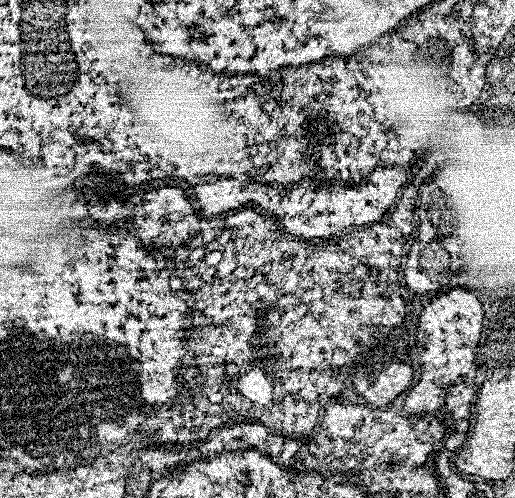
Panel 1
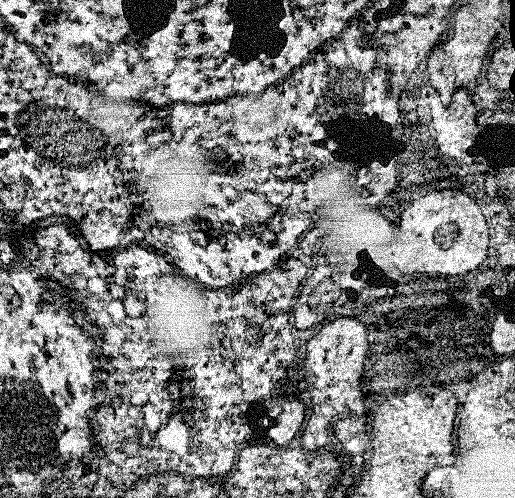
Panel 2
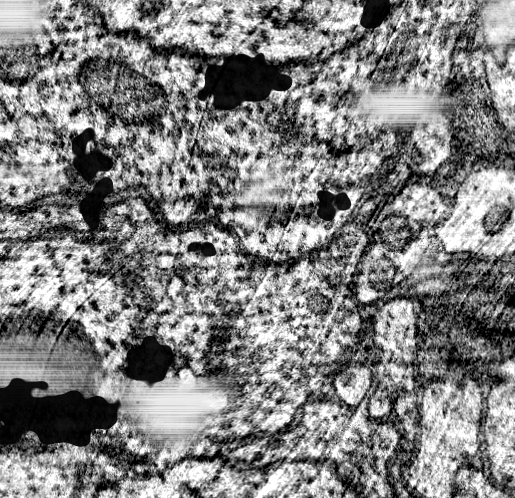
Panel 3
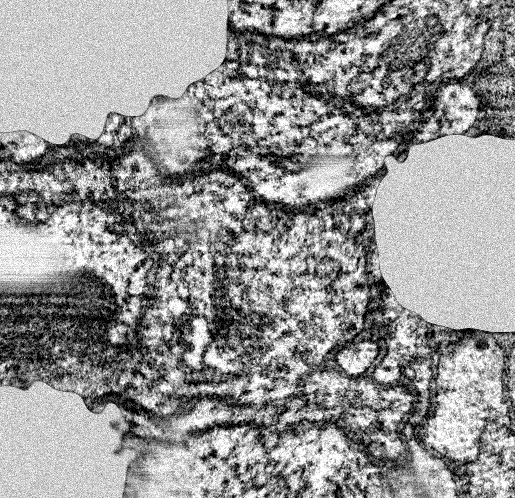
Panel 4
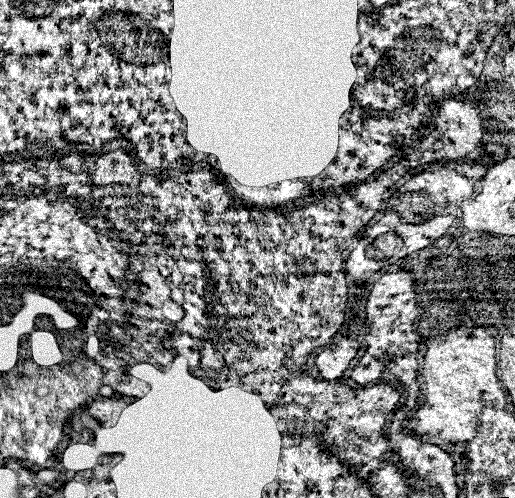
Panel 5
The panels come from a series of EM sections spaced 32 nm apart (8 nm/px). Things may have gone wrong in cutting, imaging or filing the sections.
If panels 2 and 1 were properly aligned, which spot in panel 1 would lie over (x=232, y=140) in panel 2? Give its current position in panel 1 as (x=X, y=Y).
(x=335, y=99)

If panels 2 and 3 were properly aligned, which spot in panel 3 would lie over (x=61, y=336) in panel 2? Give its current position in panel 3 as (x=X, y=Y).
(x=116, y=298)

